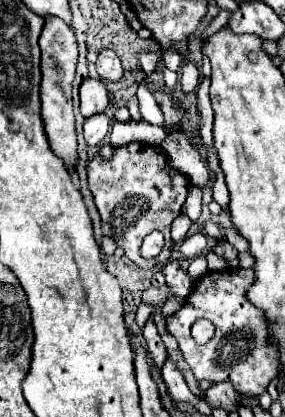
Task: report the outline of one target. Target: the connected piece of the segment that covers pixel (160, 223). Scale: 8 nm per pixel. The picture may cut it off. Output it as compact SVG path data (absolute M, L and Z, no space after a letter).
M130 143L116 147L112 159L94 155L94 159L86 165L88 187L102 217L102 235L114 239L116 245L124 249L126 257L140 267L150 267L150 261L140 255L140 247L144 237L154 229L164 233L164 249L168 249L172 255L170 225L180 215L188 195L188 177L176 171L168 157L164 157L164 151L154 145Z

